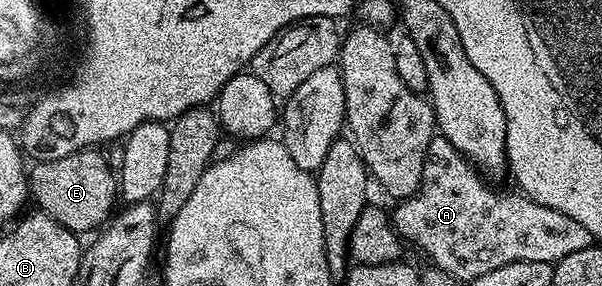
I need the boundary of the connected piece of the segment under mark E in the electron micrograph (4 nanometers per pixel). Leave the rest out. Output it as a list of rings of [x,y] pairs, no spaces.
[[[90,147],[80,149],[62,159],[35,162],[28,171],[29,194],[33,202],[36,201],[39,204],[37,205],[39,210],[77,235],[103,226],[111,218],[115,210],[114,203],[118,201],[117,174],[113,168],[110,169],[99,153],[99,150]]]

